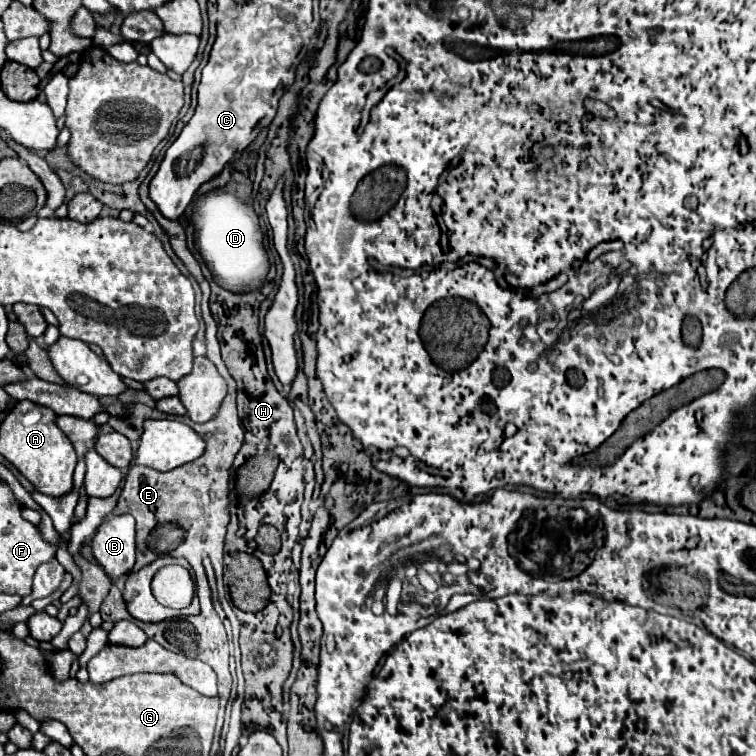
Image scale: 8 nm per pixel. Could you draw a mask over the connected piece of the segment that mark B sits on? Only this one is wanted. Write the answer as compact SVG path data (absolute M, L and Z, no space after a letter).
M131 515L103 519L91 539L91 549L111 581L131 573L135 565L135 519Z

